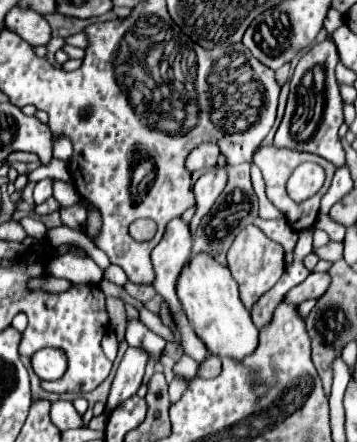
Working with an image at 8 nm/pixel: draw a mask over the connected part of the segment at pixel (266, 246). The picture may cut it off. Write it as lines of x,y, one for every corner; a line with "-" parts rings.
247,225
235,237
235,241
229,249
229,271
231,271
233,279
237,279
237,283
239,283
239,293
241,293
241,299
247,309
251,309
253,301
257,301
257,297
261,297
261,293
269,291
279,281
279,277
283,275
283,269
285,269
283,255
285,255
283,247
279,243
271,241
255,225

